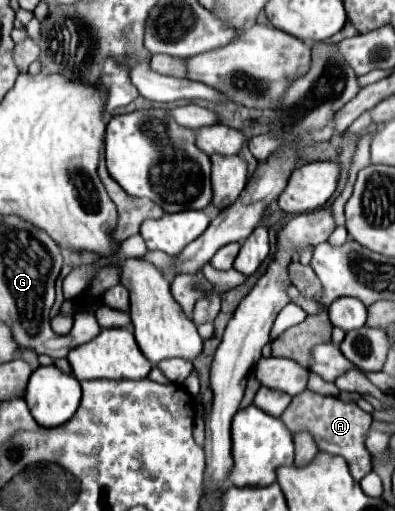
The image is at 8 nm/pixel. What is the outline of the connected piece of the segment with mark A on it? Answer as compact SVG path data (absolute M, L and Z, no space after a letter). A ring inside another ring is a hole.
M306 390L292 398L292 404L286 408L280 420L284 420L284 426L290 432L302 432L302 430L310 432L322 452L346 458L354 480L362 480L372 470L372 456L364 444L372 424L372 416L360 410L354 402L342 402L340 398L322 396L312 390Z

